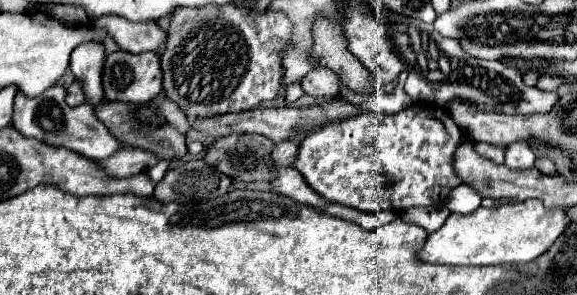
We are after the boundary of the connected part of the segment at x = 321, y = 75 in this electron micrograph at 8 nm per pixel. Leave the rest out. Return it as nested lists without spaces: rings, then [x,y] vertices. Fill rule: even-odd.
[[[312,69],[310,73],[306,73],[306,77],[302,77],[300,81],[304,93],[318,97],[318,99],[336,99],[340,95],[340,87],[338,87],[338,77],[334,75],[334,71],[330,69]]]

